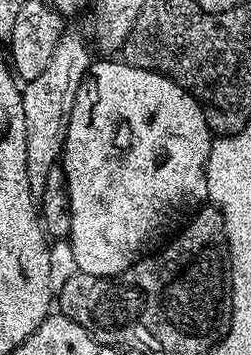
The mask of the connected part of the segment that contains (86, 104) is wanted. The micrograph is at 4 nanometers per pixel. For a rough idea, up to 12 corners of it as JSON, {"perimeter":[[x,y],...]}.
{"perimeter":[[95,61],[60,165],[78,273],[115,278],[207,201],[212,131]]}

